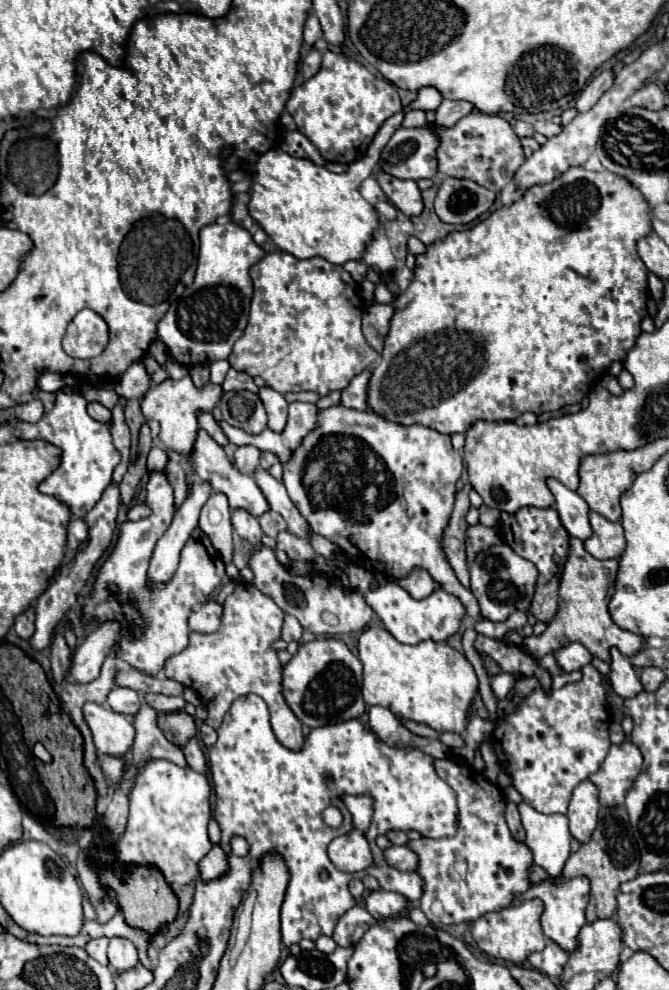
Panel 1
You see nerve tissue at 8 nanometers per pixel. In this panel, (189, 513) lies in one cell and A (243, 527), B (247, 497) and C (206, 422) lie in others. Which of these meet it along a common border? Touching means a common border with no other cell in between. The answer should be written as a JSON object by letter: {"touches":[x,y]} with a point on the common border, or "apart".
{"A":"apart","B":{"touches":[205,480]},"C":"apart"}

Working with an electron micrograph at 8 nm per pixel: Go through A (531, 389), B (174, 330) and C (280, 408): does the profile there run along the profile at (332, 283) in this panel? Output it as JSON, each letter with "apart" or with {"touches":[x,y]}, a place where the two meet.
{"A":{"touches":[376,361]},"B":{"touches":[249,304]},"C":{"touches":[275,389]}}

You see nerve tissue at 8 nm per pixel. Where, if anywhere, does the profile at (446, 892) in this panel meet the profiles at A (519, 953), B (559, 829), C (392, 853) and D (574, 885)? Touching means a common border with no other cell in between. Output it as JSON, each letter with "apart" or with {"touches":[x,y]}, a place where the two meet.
{"A":{"touches":[489,912]},"B":{"touches":[531,851]},"C":{"touches":[415,855]},"D":{"touches":[522,893]}}

